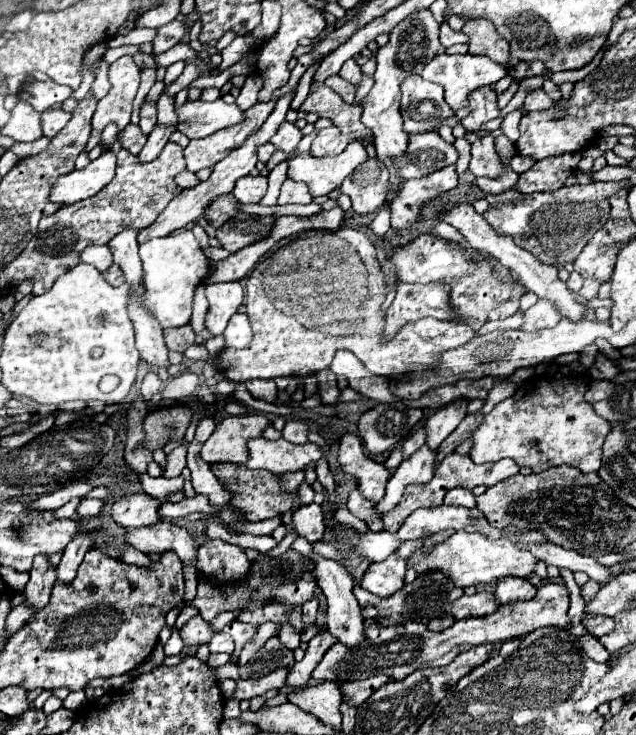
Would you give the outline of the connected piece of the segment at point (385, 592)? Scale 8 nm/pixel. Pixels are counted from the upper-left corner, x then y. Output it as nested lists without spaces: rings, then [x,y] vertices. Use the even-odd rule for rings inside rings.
[[[391,555],[383,563],[369,565],[369,569],[363,575],[361,587],[379,597],[389,597],[395,591],[399,591],[399,587],[403,587],[405,571],[407,571],[407,561],[399,559],[397,555]]]

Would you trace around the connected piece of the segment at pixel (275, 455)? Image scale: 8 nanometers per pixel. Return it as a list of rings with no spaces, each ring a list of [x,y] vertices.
[[[265,437],[247,441],[249,459],[245,467],[249,469],[267,469],[275,475],[285,471],[301,471],[307,463],[317,463],[321,457],[321,449],[315,443],[295,445],[287,439],[269,441]]]

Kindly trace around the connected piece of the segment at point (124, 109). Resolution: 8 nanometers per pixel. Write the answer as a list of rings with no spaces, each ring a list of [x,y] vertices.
[[[125,55],[109,65],[111,91],[97,103],[93,115],[91,139],[85,147],[87,151],[91,151],[95,145],[101,143],[101,131],[105,129],[105,125],[109,123],[117,123],[119,127],[129,125],[133,99],[139,89],[139,77],[141,77],[141,69],[135,65],[131,55]]]

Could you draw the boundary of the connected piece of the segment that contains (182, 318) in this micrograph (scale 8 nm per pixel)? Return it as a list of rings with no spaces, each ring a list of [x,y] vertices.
[[[181,229],[167,237],[151,239],[139,247],[139,257],[143,261],[143,305],[151,311],[151,315],[161,323],[163,329],[187,325],[191,319],[195,287],[211,271],[211,263],[199,247],[193,231]]]

